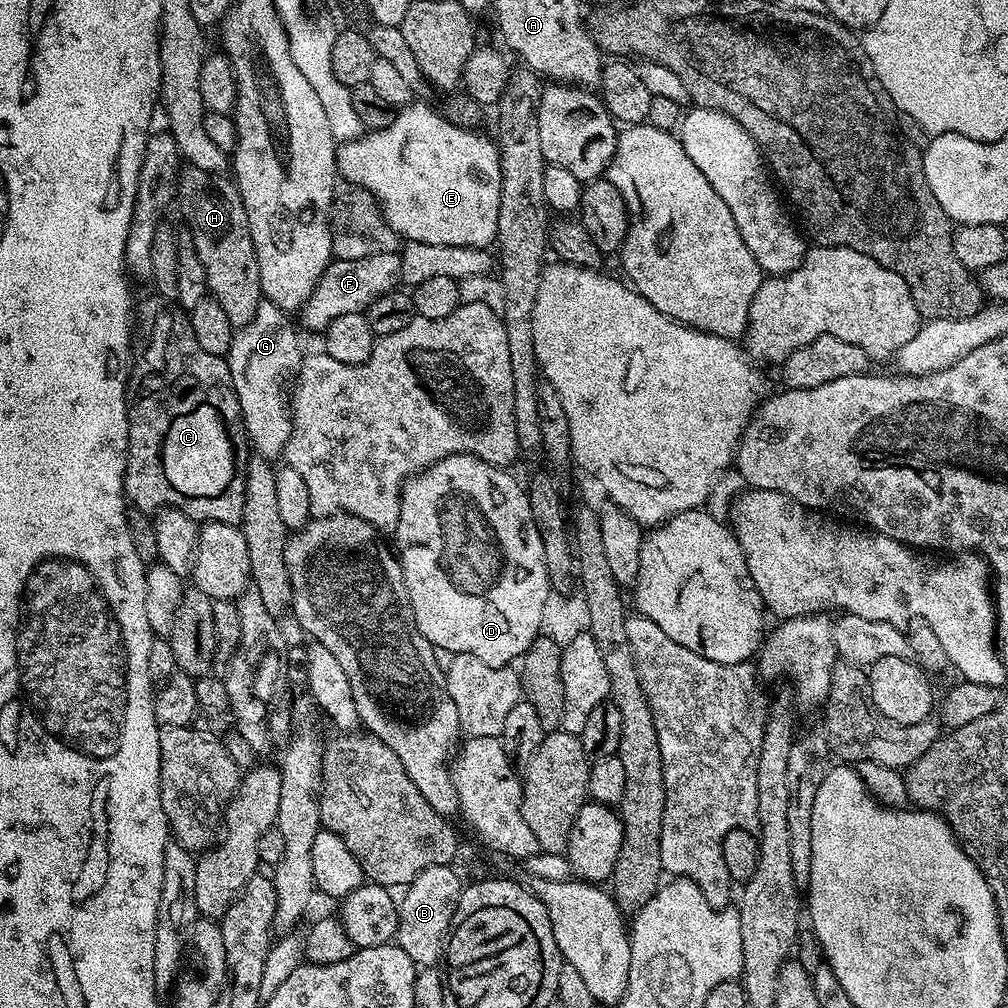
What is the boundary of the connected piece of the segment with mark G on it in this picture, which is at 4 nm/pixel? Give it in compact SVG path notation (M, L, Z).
M261 299L252 321L233 335L226 357L234 394L238 394L238 406L242 410L244 430L248 433L248 443L255 455L265 456L270 461L275 461L283 453L288 439L292 437L290 400L286 395L284 379L288 375L289 379L302 363L297 325L288 320L291 320L289 313L274 306L274 302Z

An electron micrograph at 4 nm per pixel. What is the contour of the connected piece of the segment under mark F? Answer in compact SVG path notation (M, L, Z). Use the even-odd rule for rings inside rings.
M383 252L382 254L370 254L366 258L357 260L333 259L326 266L326 270L316 283L316 289L310 294L304 307L299 309L299 323L309 328L316 334L323 333L324 327L341 314L354 314L363 312L382 295L383 292L391 292L397 287L400 280L400 257L396 252Z

